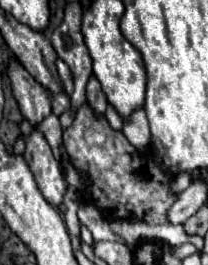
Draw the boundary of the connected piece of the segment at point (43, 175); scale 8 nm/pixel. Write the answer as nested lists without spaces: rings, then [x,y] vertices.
[[[33,131],[27,137],[25,159],[35,175],[35,181],[39,185],[39,191],[43,193],[45,201],[53,207],[59,207],[63,203],[63,193],[65,193],[67,183],[61,175],[57,161],[51,155],[51,149],[49,149],[45,137],[39,131]]]

